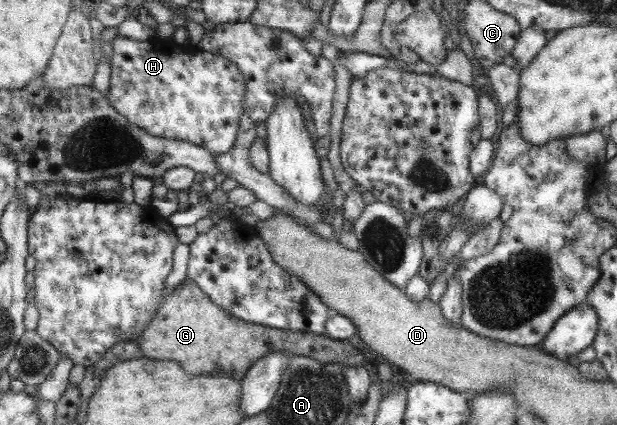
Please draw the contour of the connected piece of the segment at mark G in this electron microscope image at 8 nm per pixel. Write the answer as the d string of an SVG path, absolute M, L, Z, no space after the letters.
M184 280L177 285L164 304L156 310L157 318L149 321L149 332L141 334L139 348L147 358L155 360L173 360L185 374L227 374L241 380L257 360L271 352L285 352L317 359L317 362L339 364L343 368L366 366L365 356L360 348L353 347L347 340L333 340L327 335L302 333L273 329L257 324L243 322L217 306L191 280Z

